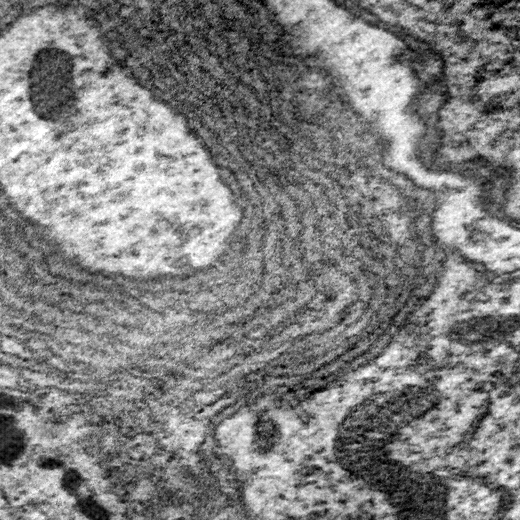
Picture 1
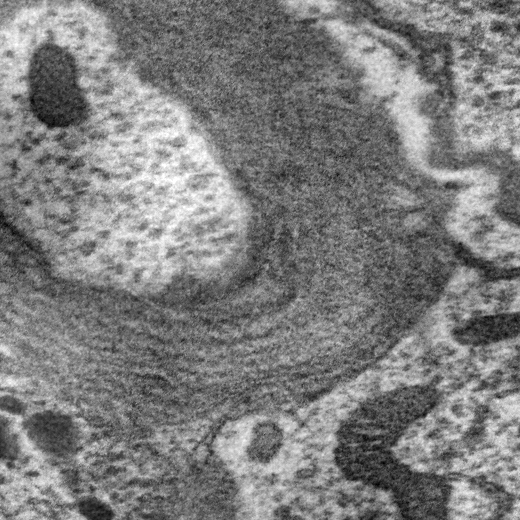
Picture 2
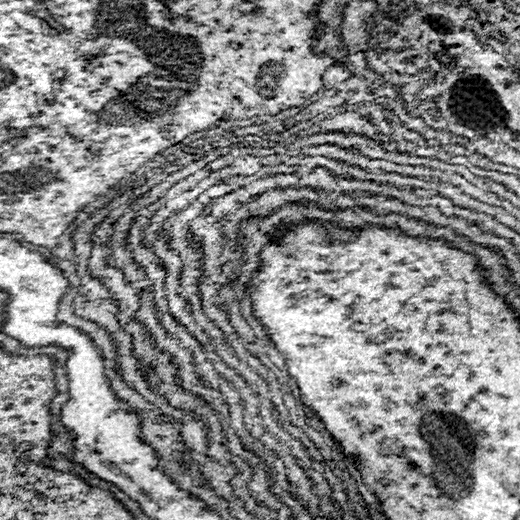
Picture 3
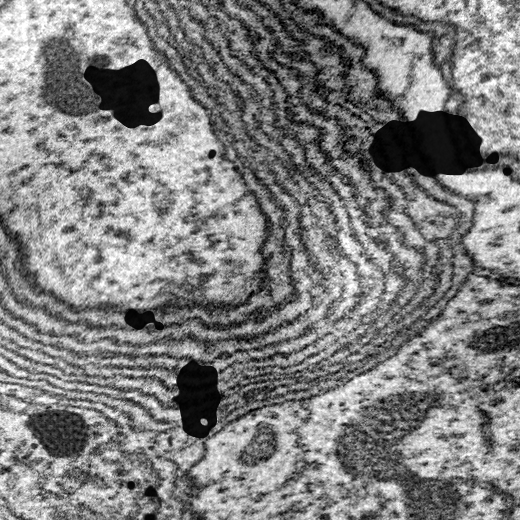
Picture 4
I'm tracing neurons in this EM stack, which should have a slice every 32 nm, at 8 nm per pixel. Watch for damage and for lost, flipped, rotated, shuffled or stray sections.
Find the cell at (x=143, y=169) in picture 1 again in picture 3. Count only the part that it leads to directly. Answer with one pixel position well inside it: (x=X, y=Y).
(x=409, y=357)

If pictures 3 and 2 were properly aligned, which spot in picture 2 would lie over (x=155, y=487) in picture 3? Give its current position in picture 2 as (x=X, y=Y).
(x=346, y=27)

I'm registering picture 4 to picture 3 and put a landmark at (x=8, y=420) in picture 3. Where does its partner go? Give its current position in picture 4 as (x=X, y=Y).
(x=494, y=73)

